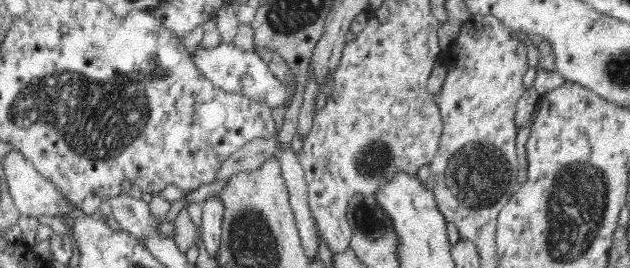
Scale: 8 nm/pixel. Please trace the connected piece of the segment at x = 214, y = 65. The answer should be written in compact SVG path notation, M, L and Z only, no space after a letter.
M200 44L195 48L193 63L202 74L207 76L207 79L212 81L213 85L227 91L246 94L253 101L266 103L267 108L271 110L283 106L287 108L290 105L291 88L275 78L265 61L256 52L245 52L233 44L220 44L215 49L207 49Z

